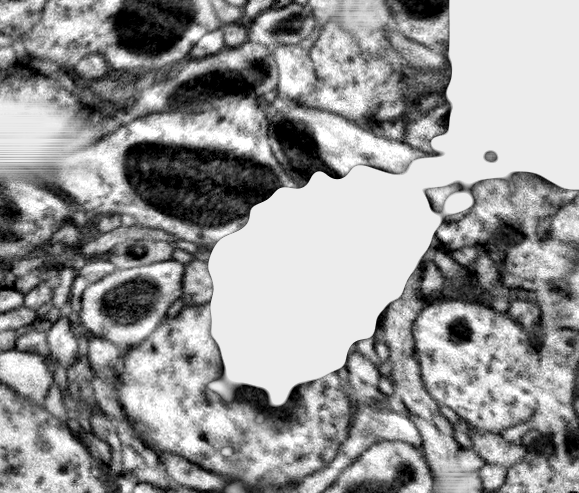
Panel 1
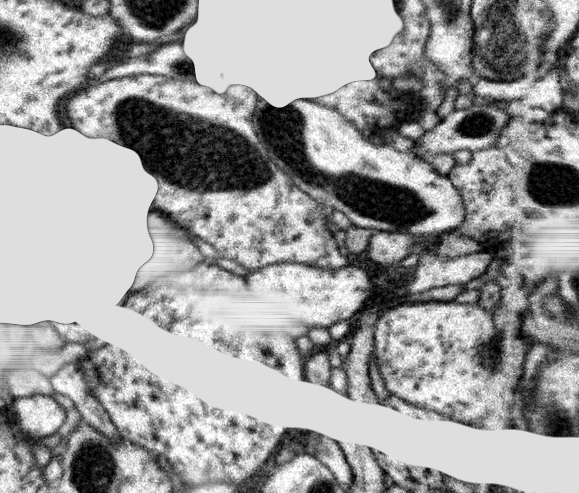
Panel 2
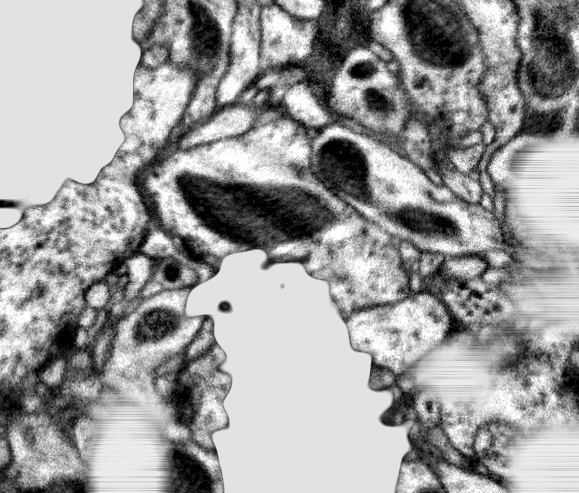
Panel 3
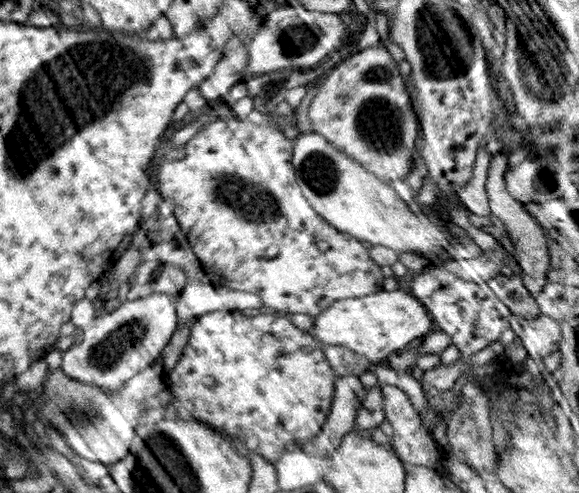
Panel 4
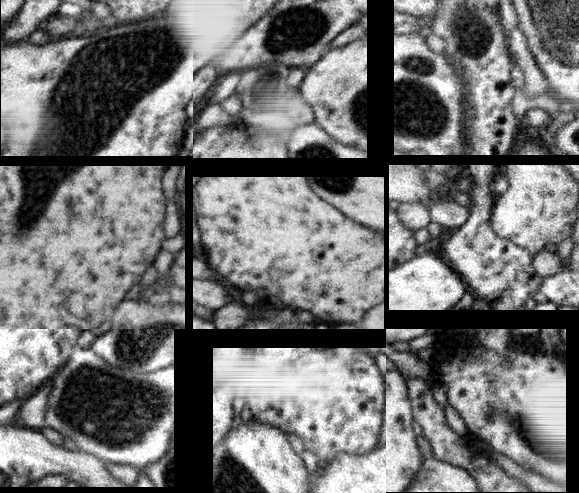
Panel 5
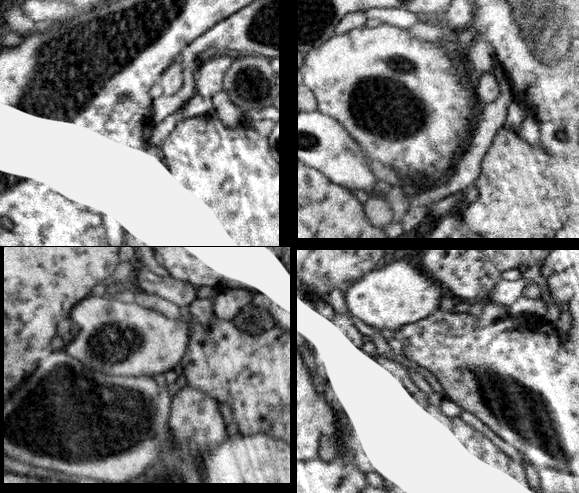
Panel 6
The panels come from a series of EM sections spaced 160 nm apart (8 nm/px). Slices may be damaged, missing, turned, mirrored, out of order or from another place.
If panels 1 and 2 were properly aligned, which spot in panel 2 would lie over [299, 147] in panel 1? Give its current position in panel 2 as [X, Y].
[292, 138]

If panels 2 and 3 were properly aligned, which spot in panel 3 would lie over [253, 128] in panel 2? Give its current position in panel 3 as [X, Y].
[317, 175]

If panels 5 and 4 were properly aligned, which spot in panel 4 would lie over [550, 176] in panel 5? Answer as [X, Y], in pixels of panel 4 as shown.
[517, 227]

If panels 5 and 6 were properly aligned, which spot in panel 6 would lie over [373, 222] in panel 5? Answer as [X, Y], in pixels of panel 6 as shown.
[355, 187]

